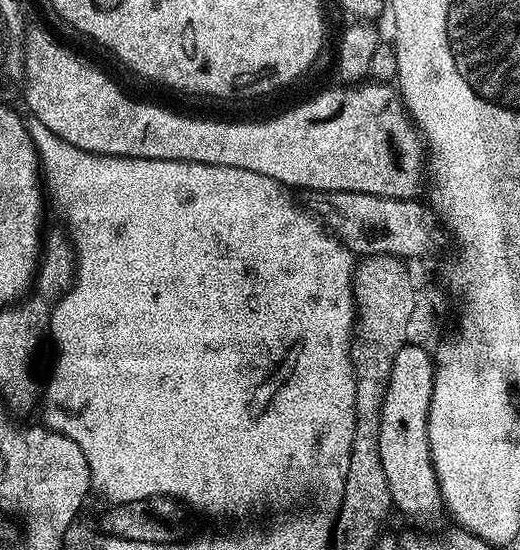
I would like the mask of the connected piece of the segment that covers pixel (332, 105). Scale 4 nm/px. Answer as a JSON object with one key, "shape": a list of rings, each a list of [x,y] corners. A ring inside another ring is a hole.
{"shape":[[[28,27],[23,37],[23,78],[21,87],[23,87],[23,100],[27,103],[28,110],[36,116],[34,119],[38,124],[53,130],[53,134],[57,134],[57,138],[69,142],[74,148],[91,152],[95,156],[184,160],[190,164],[229,166],[230,168],[249,170],[253,174],[261,174],[265,178],[273,178],[288,190],[307,188],[306,190],[310,193],[356,192],[357,194],[373,194],[374,196],[397,198],[398,200],[413,200],[420,195],[418,192],[422,188],[424,191],[425,188],[425,141],[419,129],[415,127],[414,120],[407,115],[407,109],[404,108],[403,101],[397,95],[396,89],[390,83],[355,82],[350,86],[339,86],[343,88],[327,88],[324,92],[319,92],[316,96],[311,96],[308,100],[303,100],[300,104],[295,104],[292,108],[287,108],[284,112],[269,117],[268,120],[202,120],[199,116],[182,116],[181,113],[170,112],[169,109],[162,108],[159,104],[146,104],[143,100],[134,100],[133,97],[126,96],[101,69],[94,68],[93,65],[86,64],[83,60],[78,60],[69,49],[62,48],[45,29]]]}

